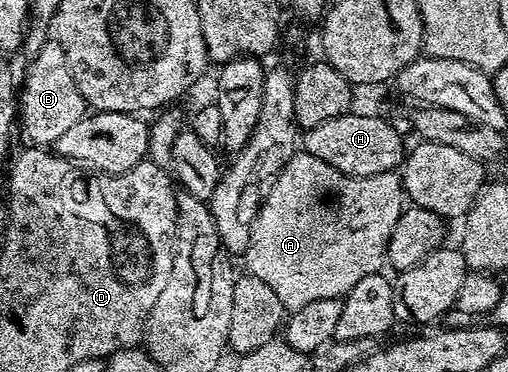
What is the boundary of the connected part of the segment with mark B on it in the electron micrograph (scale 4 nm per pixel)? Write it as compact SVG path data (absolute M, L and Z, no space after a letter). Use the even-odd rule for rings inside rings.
M47 40L44 48L36 52L36 56L29 59L30 67L26 70L26 84L24 92L20 94L24 104L22 114L20 110L20 122L26 125L26 130L31 134L33 141L38 144L54 144L63 136L64 132L76 124L88 113L87 95L83 94L78 86L78 80L74 70L70 66L70 60L66 55L66 49L61 41Z

